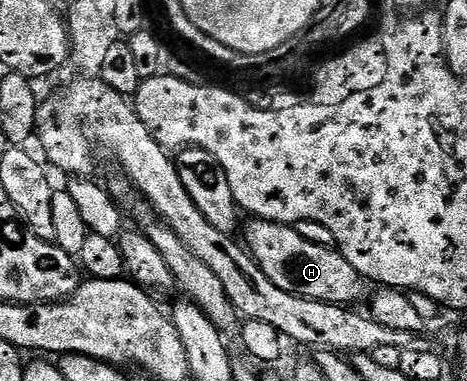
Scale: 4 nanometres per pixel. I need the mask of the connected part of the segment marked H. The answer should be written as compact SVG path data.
M254 218L246 226L244 245L254 257L254 262L264 272L276 288L283 292L292 292L292 296L300 296L317 302L331 302L337 306L358 304L362 293L368 289L366 279L344 260L337 249L312 244L312 240L304 240L293 225L284 222L266 222L263 218Z

